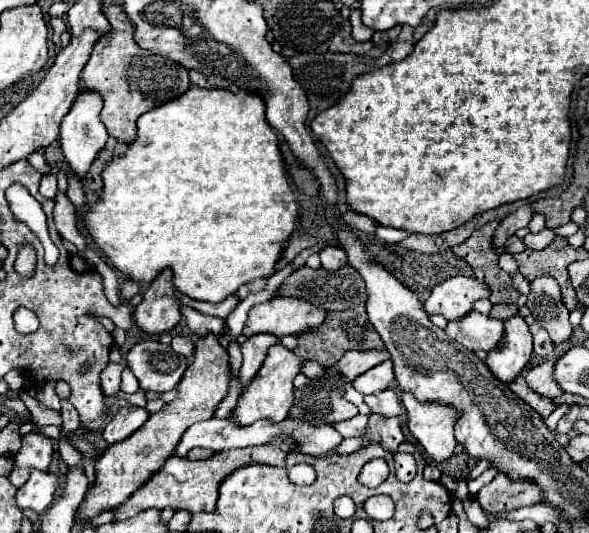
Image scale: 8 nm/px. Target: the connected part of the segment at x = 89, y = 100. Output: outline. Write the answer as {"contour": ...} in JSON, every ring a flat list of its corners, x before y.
{"contour":[[80,92,76,102,72,104,70,112,64,116,62,126,60,126,60,146,62,146,62,154,66,158,66,162,70,164,72,172,78,178,84,178,96,158,96,154,104,148,106,140,108,140,108,132,104,128,104,124,98,120,98,114,102,110,102,100,98,94,92,92]]}

